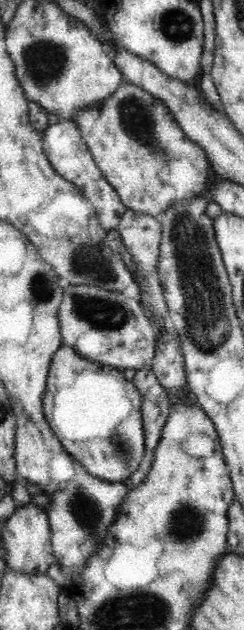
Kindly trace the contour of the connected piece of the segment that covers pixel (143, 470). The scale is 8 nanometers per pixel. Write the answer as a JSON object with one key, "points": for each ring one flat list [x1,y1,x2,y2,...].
{"points":[[151,366,136,370,133,382,142,395,141,413,145,433,145,456,138,469,124,481,130,490,138,487,146,479,152,467,162,429,170,415,171,401,171,397,158,381]]}

